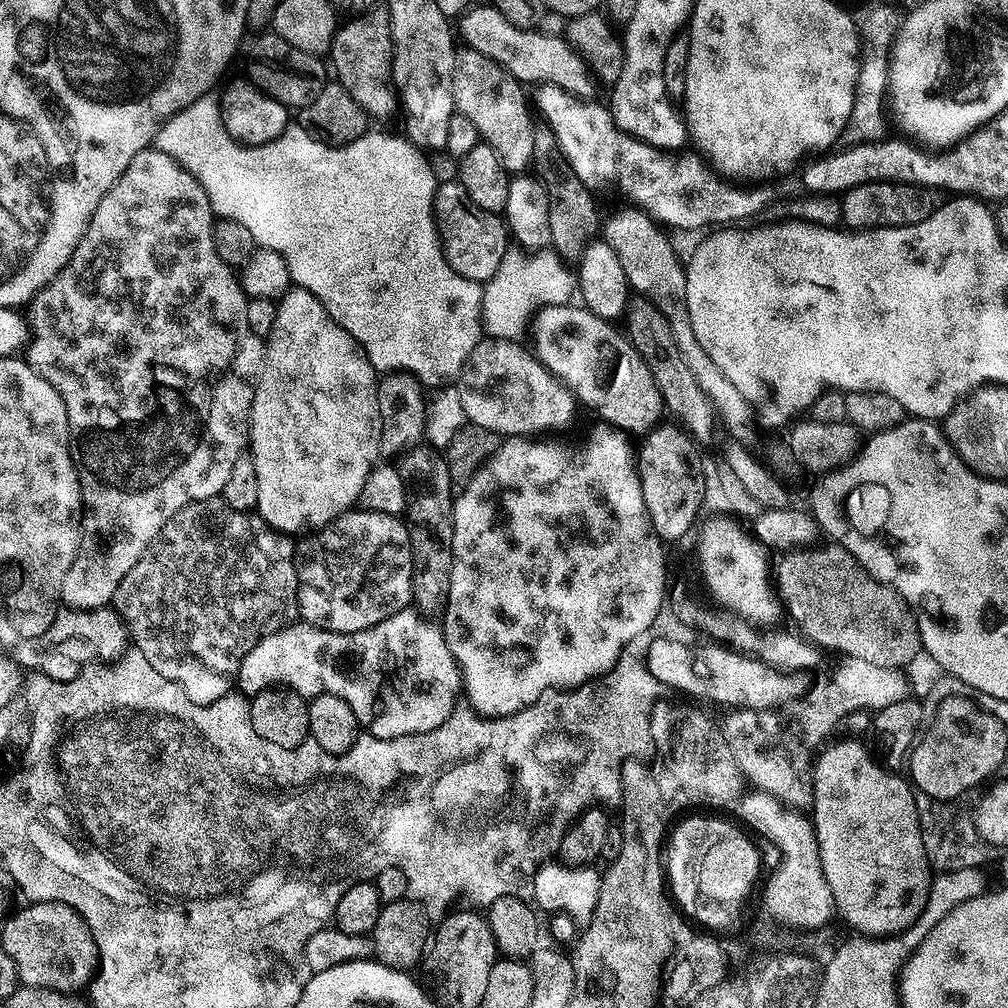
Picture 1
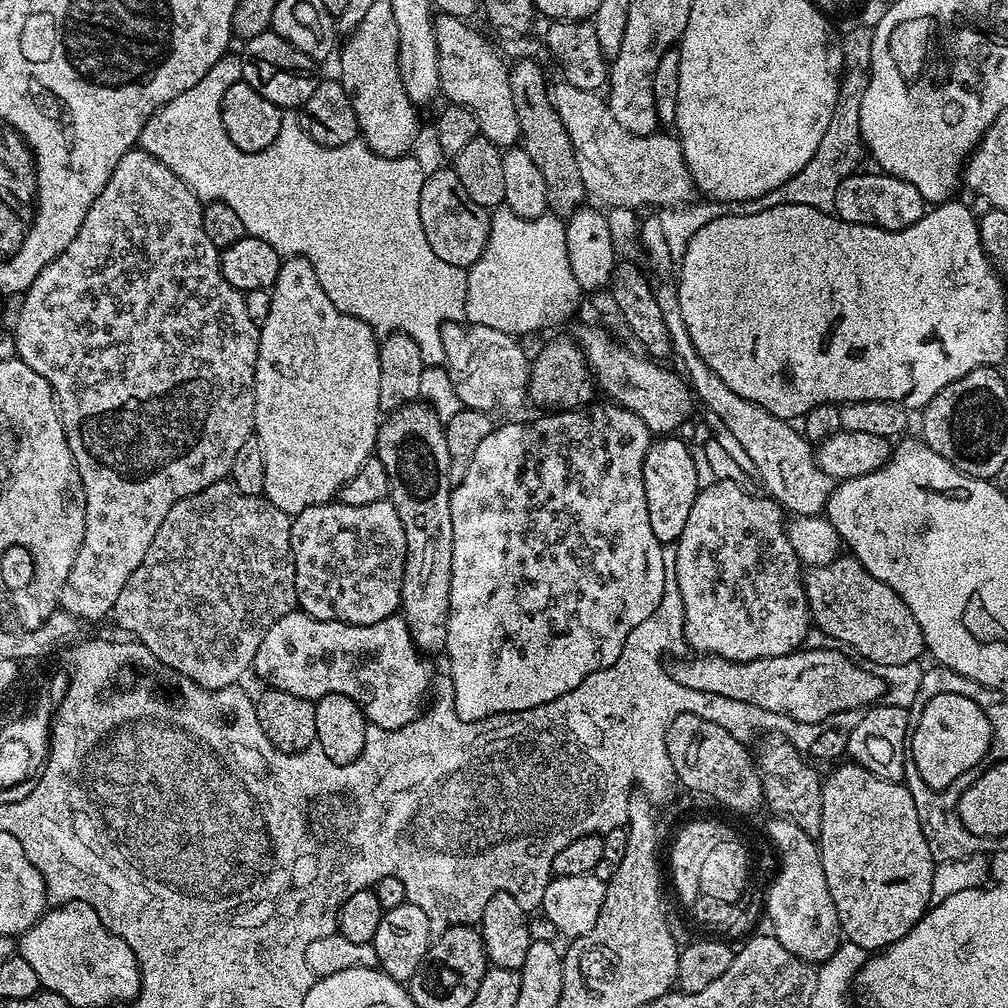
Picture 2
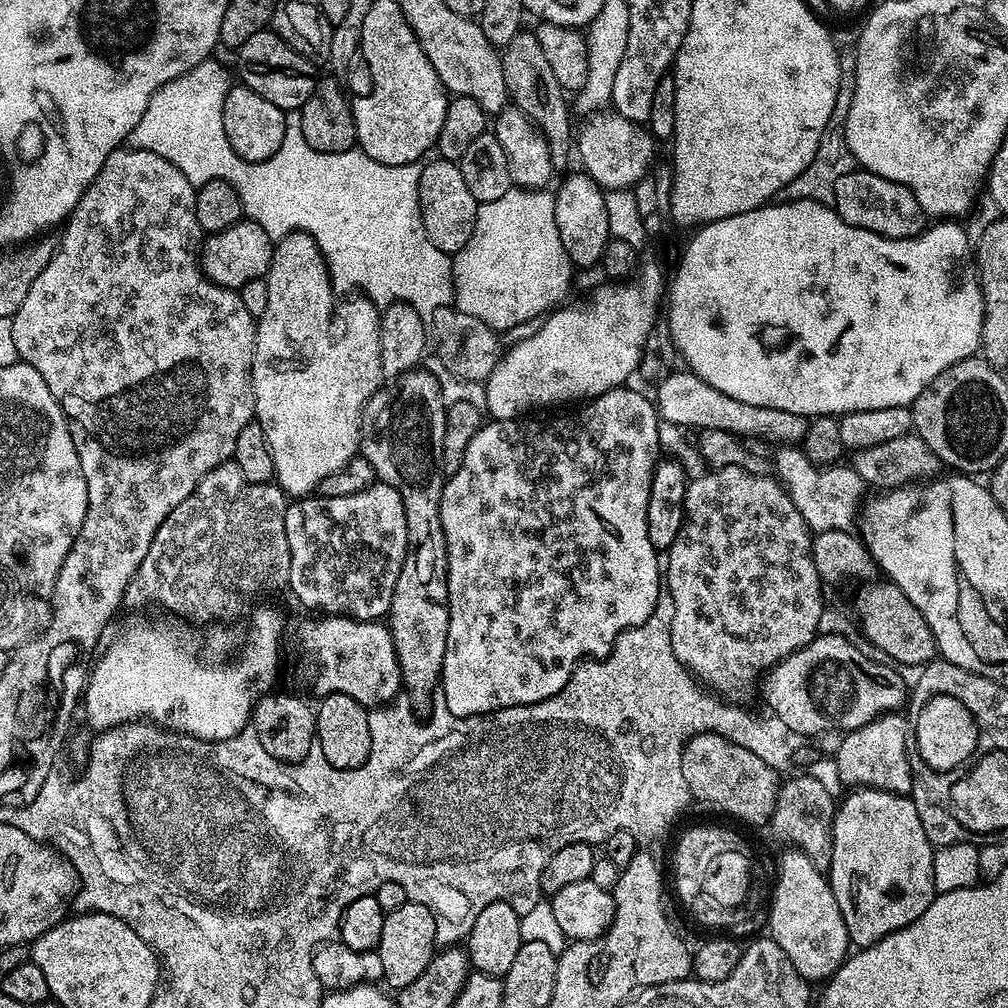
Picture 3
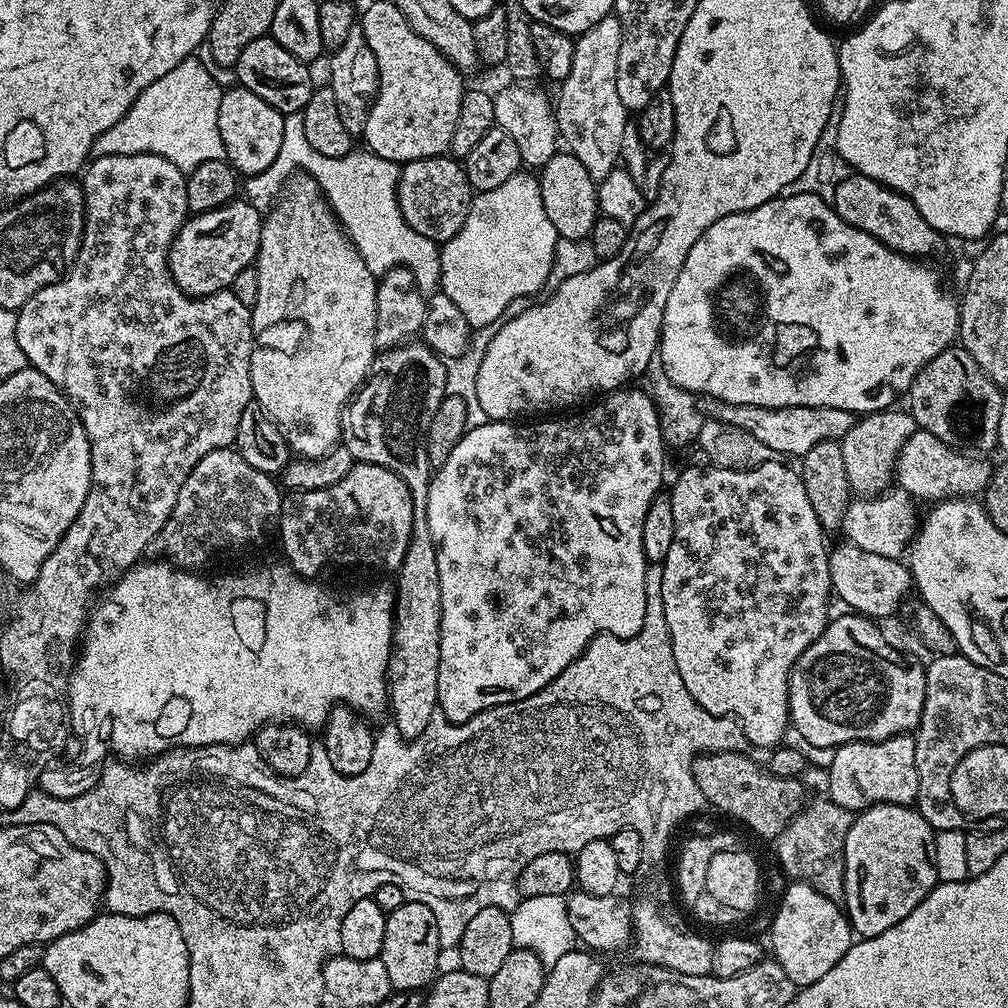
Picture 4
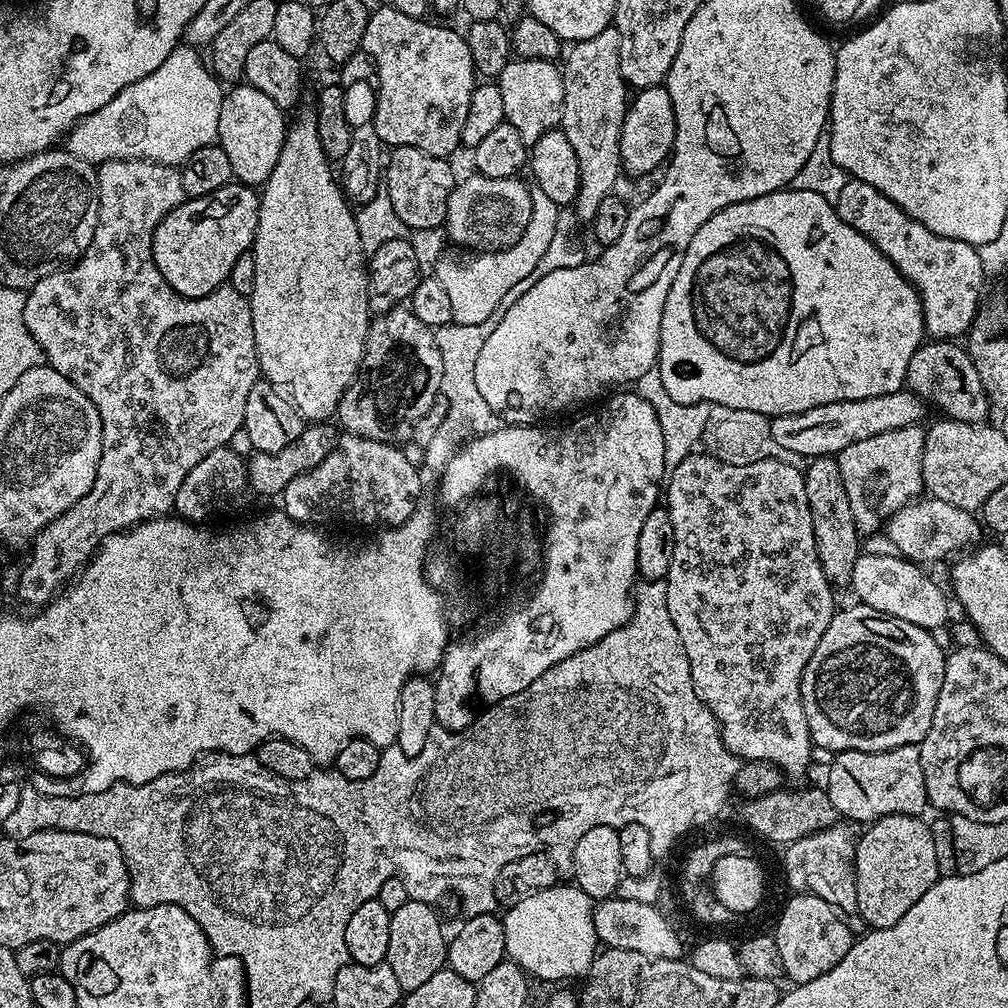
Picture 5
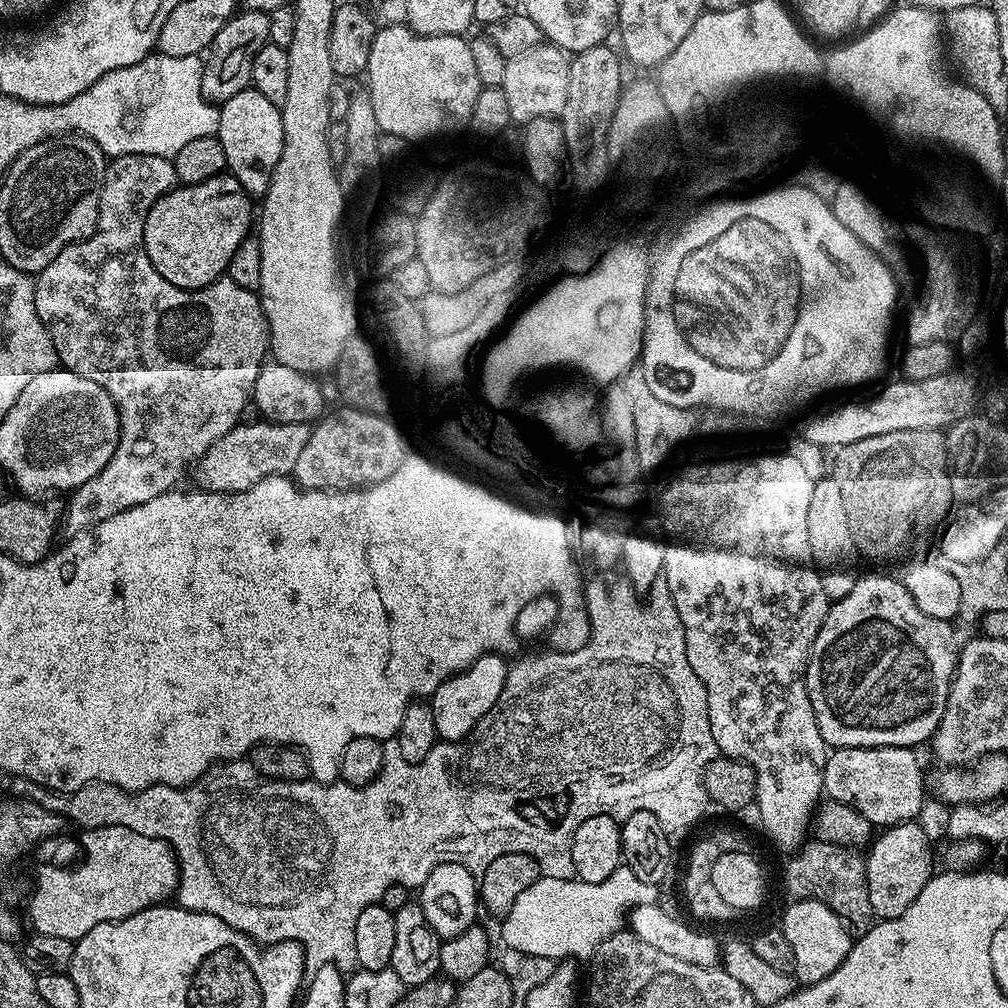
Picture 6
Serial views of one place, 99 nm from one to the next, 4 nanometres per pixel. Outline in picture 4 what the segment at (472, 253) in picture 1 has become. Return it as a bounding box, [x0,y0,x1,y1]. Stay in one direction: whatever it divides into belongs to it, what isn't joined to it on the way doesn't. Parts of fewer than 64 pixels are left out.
[396,154,474,246]

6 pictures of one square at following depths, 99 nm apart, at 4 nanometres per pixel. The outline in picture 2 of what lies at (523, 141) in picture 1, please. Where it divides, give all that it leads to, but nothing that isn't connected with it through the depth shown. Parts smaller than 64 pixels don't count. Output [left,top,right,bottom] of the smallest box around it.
[434,15,521,150]

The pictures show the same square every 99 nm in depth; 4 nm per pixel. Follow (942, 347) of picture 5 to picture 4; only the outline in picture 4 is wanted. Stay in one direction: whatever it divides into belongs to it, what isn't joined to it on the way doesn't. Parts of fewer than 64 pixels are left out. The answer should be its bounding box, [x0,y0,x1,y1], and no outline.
[906,346,1005,454]

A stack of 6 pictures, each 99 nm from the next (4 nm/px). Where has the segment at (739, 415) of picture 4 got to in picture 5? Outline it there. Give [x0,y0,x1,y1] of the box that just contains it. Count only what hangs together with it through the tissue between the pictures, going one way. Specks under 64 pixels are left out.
[771,390,925,458]

